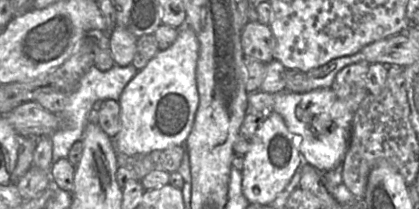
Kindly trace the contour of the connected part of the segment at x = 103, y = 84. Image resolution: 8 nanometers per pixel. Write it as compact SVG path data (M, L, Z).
M116 64L108 71L101 72L92 66L81 78L78 87L66 94L66 104L63 111L59 114L63 125L60 129L50 135L52 142L52 161L67 158L73 144L82 139L84 128L90 119L96 119L92 107L96 101L114 100L119 101L121 94L127 84L135 77L137 70L133 65L120 67Z

